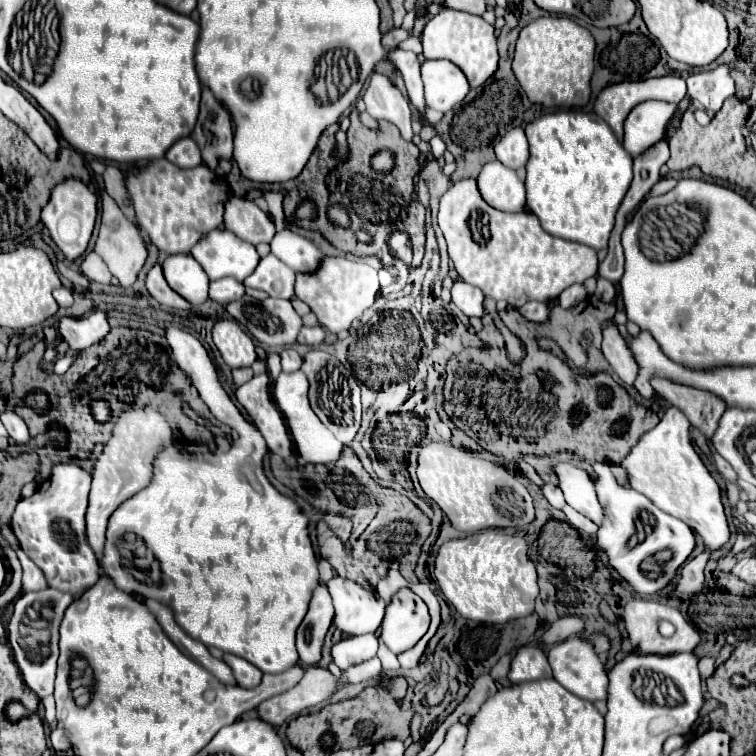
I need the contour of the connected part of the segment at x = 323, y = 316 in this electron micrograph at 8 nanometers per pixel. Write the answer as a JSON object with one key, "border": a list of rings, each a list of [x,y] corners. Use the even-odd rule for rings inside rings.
{"border":[[[324,256],[314,272],[296,274],[294,292],[302,302],[310,306],[322,326],[326,326],[332,334],[338,334],[342,330],[348,330],[350,324],[374,304],[378,288],[378,274],[372,266],[352,262],[342,256]]]}

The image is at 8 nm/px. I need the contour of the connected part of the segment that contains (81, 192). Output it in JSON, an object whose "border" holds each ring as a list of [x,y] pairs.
{"border":[[[66,178],[62,182],[58,182],[52,192],[50,192],[50,200],[48,204],[42,208],[40,214],[42,224],[46,226],[46,230],[50,232],[50,238],[54,240],[54,244],[62,250],[62,254],[68,260],[76,260],[78,256],[84,254],[92,230],[94,230],[94,220],[96,220],[96,194],[78,178]]]}

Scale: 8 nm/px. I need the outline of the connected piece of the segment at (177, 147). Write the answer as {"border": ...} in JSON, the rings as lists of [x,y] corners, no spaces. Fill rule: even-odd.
{"border":[[[182,138],[176,144],[172,144],[166,152],[166,158],[180,168],[194,168],[202,162],[200,148],[196,148],[196,142],[192,138]]]}

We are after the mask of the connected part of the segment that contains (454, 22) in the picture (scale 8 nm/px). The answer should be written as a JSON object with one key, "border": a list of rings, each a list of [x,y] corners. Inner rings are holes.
{"border":[[[442,10],[432,20],[428,20],[422,32],[422,46],[424,58],[446,58],[454,62],[468,78],[472,88],[482,86],[498,68],[498,48],[494,26],[488,24],[484,18],[458,12],[458,10]]]}

